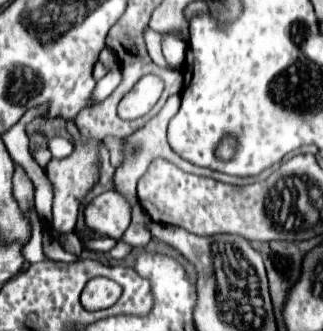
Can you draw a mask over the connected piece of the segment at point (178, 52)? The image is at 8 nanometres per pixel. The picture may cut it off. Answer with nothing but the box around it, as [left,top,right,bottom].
[161,32,187,64]

